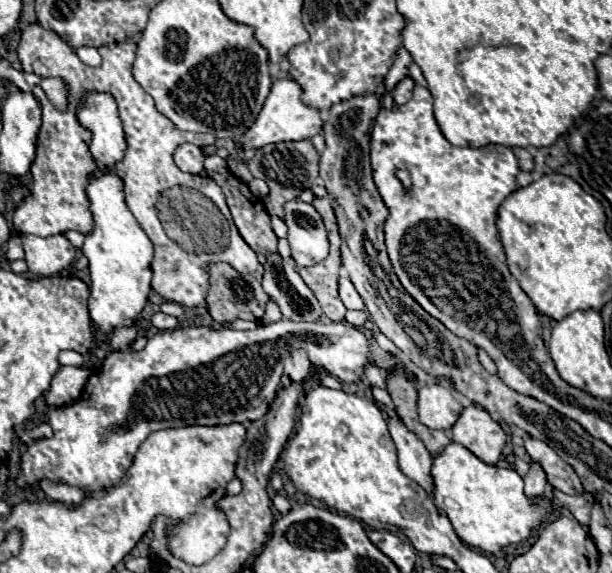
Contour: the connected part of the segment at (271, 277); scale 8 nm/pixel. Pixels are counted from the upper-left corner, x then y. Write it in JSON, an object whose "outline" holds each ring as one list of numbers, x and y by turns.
{"outline":[[273,252,263,268,263,290,279,306,283,318,319,322,323,310,291,258,281,258,279,252]]}

